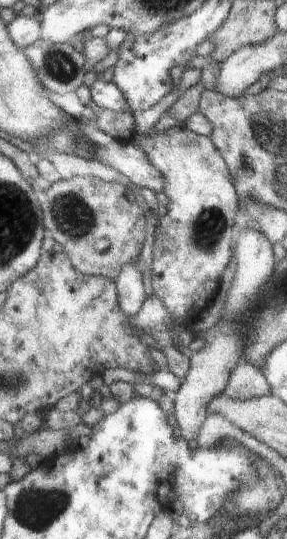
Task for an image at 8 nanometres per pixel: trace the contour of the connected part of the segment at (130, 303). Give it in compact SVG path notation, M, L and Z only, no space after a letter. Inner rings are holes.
M130 264L117 279L123 312L130 317L138 315L146 303L146 283L144 273L136 264Z

